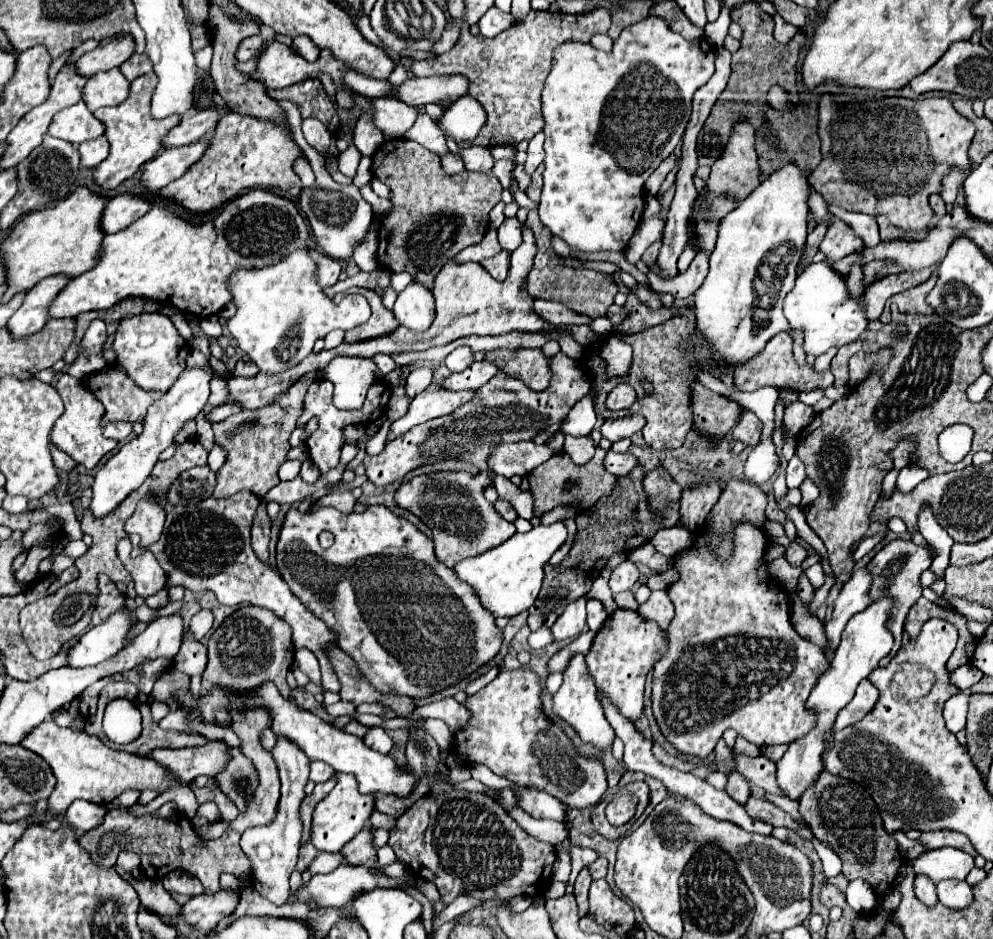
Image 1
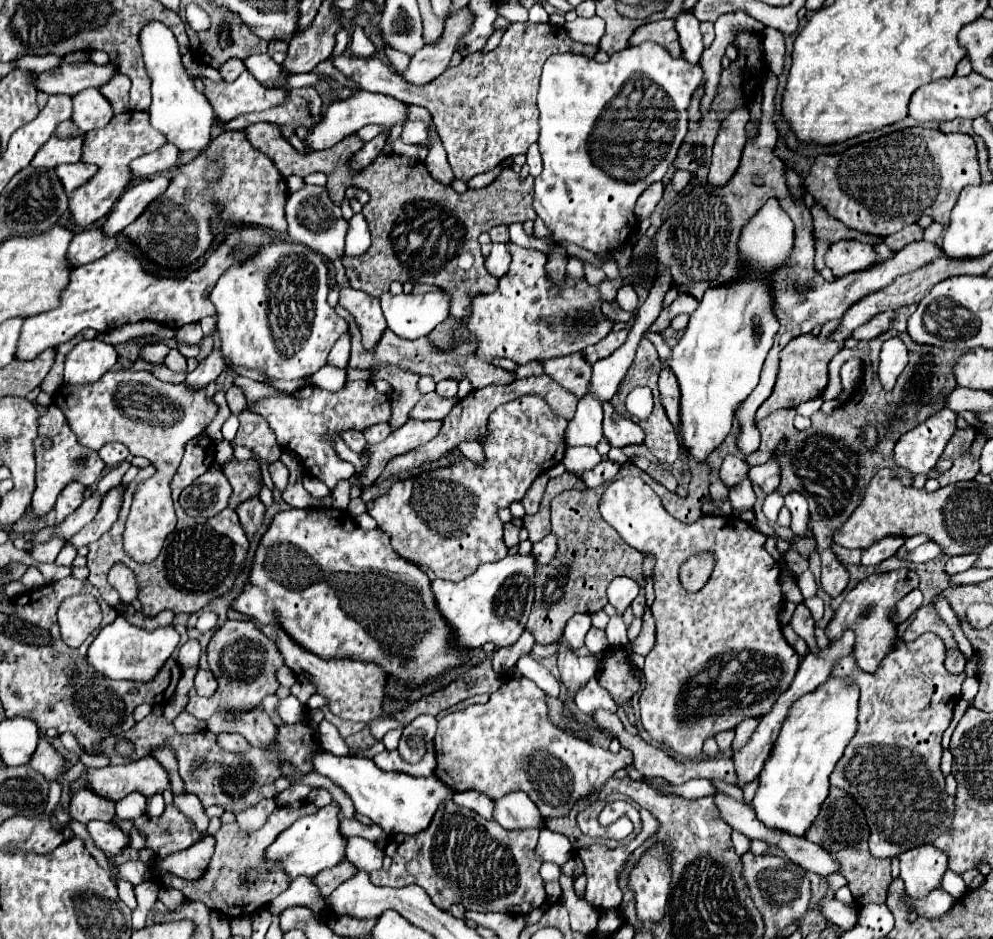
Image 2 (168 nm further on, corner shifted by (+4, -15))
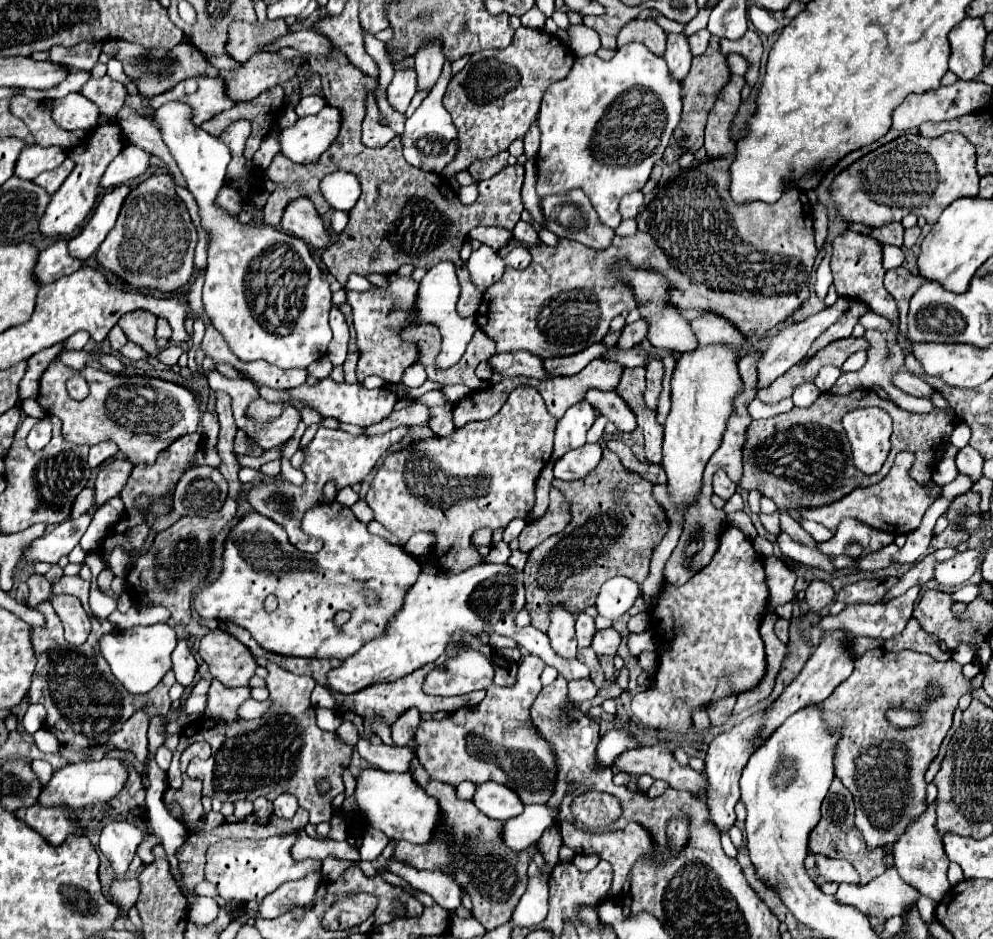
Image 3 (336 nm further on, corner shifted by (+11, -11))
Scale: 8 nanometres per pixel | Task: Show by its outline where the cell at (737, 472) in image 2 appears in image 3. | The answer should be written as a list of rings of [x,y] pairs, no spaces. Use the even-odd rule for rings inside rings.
[[[717,471],[715,477],[713,477],[713,493],[719,495],[721,499],[729,499],[733,493],[735,493],[737,485],[731,483],[731,479],[727,479],[727,473],[725,471]]]

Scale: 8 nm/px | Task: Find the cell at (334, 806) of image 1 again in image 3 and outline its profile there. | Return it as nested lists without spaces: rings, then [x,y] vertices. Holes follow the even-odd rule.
[[[293,833],[283,837],[269,837],[265,841],[219,841],[207,849],[205,881],[213,883],[219,897],[225,901],[261,901],[283,883],[301,879],[307,873],[321,869],[321,861],[307,859],[297,863],[291,859],[291,847],[295,843],[295,837],[297,835]]]

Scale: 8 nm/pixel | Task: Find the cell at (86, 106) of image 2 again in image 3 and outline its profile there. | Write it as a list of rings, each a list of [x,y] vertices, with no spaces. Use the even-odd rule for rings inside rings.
[[[69,93],[67,97],[51,103],[51,117],[53,123],[65,131],[93,129],[97,125],[99,109],[81,93]]]

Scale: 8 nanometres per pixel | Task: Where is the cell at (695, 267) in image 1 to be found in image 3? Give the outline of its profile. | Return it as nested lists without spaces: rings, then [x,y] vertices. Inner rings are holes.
[[[643,319],[627,325],[621,335],[619,335],[619,341],[617,341],[617,347],[619,349],[631,349],[635,345],[639,345],[647,335],[647,323]]]

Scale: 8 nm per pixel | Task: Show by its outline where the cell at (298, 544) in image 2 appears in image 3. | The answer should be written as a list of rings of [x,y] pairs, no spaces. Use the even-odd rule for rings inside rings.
[[[341,503],[317,505],[303,517],[303,531],[323,541],[323,549],[319,553],[301,553],[297,551],[281,525],[271,519],[253,513],[245,513],[237,525],[231,527],[225,539],[223,551],[223,571],[221,575],[201,591],[195,593],[195,611],[203,619],[221,619],[233,621],[239,627],[247,629],[259,647],[267,653],[287,655],[287,657],[317,657],[317,659],[347,659],[363,643],[379,637],[387,625],[387,621],[401,609],[405,593],[415,583],[421,573],[419,561],[409,555],[405,549],[399,549],[385,539],[371,535],[367,525],[361,523],[353,511]],[[273,593],[279,599],[279,607],[273,613],[267,613],[263,607],[265,597]],[[337,611],[349,611],[351,619],[343,627],[333,623],[333,615]]]

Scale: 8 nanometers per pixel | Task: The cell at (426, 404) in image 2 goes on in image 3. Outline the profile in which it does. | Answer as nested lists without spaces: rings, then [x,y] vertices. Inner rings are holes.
[[[421,403],[417,405],[411,405],[411,407],[405,407],[405,409],[399,409],[399,411],[393,411],[389,417],[385,417],[383,421],[375,423],[375,425],[369,425],[365,427],[365,433],[367,435],[379,435],[379,433],[387,433],[399,425],[427,425],[427,419],[429,419],[429,409]]]

